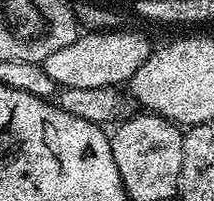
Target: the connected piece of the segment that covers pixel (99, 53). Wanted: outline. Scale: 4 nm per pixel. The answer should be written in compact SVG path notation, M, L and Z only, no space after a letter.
M125 28L80 33L73 44L53 52L41 63L43 71L55 81L56 87L97 89L103 85L116 86L126 83L150 56L153 43L143 34Z

